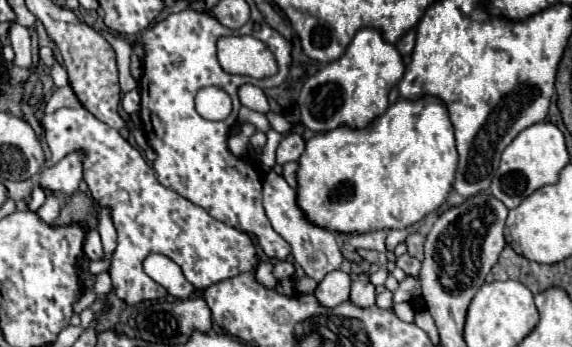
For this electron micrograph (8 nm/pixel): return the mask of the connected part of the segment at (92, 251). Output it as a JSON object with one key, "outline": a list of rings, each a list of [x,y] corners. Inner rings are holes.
{"outline":[[[89,229],[87,233],[87,241],[85,241],[85,255],[95,261],[95,259],[101,259],[103,257],[103,247],[101,247],[101,239],[99,239],[99,233],[97,229]]]}

